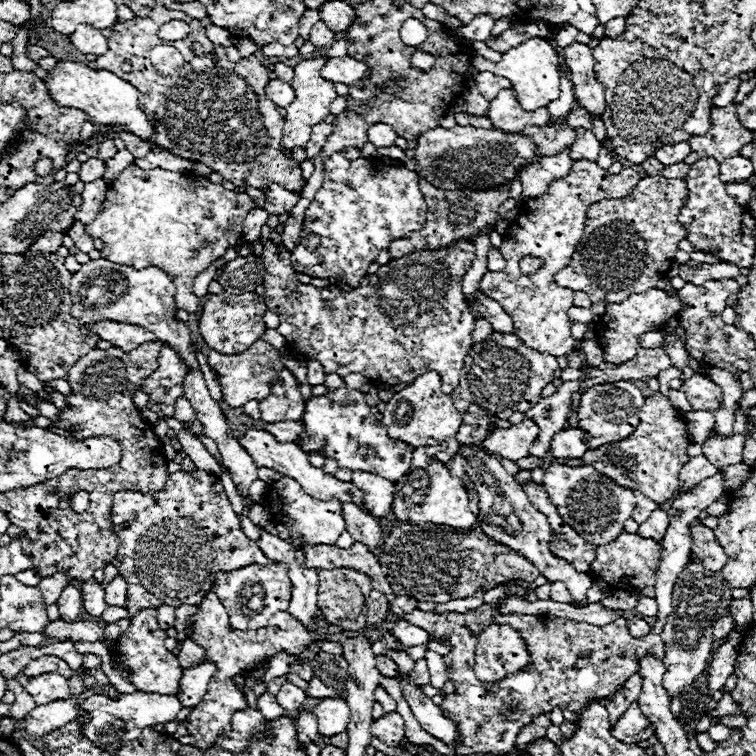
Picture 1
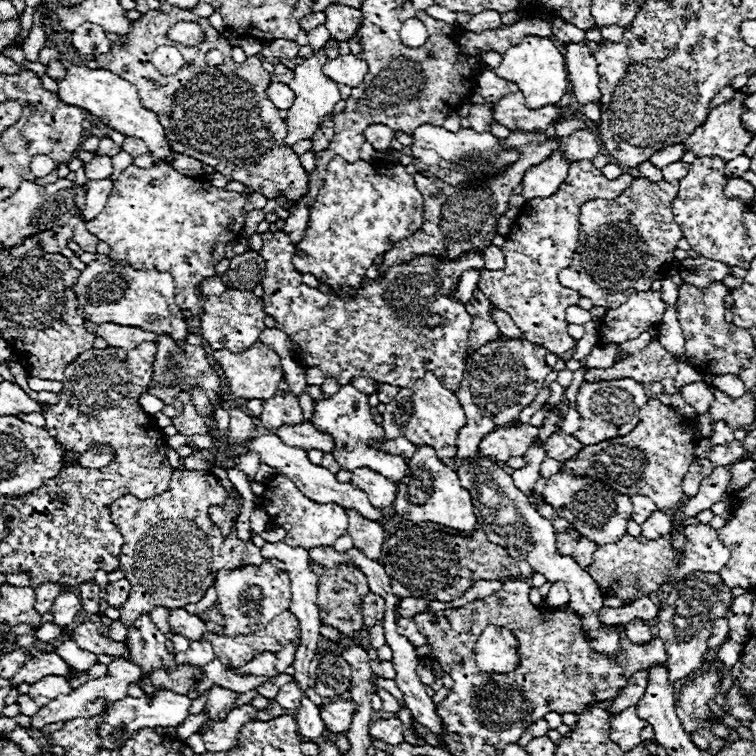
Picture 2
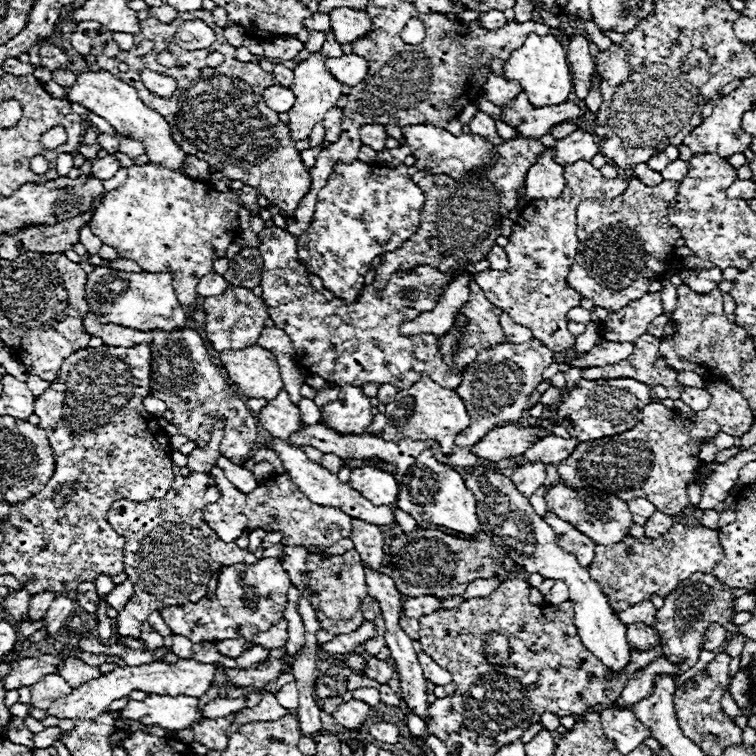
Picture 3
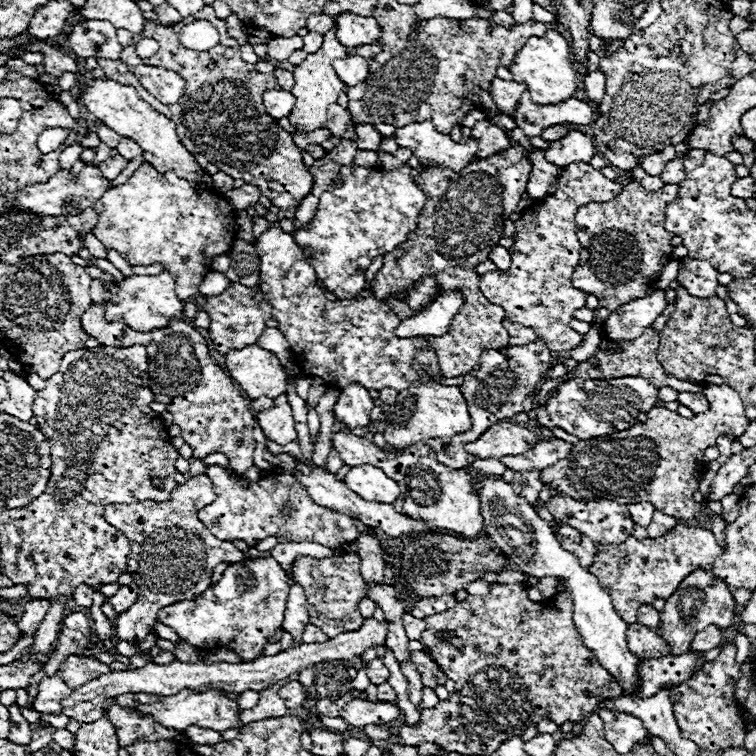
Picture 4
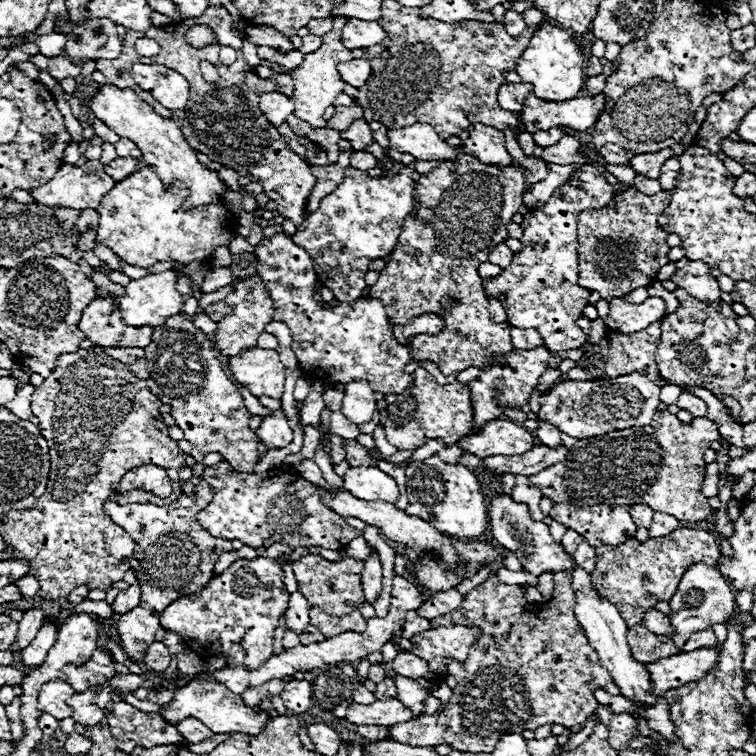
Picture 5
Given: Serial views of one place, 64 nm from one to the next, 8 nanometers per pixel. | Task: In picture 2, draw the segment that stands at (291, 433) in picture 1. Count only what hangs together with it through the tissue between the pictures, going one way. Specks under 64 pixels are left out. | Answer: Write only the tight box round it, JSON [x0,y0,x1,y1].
[276,422,334,452]

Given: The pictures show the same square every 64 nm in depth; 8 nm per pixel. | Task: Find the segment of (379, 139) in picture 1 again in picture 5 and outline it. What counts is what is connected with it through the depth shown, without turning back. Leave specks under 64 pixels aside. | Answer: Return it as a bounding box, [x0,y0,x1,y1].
[342,120,374,150]

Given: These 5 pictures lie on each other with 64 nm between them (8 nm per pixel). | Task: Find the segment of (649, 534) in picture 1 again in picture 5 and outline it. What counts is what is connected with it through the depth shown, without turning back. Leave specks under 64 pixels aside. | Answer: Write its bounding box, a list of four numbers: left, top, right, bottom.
[648,512,680,536]

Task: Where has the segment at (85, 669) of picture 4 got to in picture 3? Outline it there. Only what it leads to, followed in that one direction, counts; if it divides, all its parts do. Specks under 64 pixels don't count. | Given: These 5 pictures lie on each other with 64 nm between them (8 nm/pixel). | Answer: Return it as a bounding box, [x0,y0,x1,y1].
[60,658,100,688]

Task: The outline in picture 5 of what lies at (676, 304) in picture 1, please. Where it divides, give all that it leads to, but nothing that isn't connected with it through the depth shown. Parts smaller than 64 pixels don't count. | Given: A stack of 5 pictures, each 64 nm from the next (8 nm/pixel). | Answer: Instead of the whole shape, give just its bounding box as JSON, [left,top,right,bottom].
[604,296,666,334]

